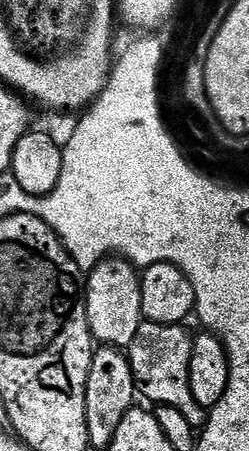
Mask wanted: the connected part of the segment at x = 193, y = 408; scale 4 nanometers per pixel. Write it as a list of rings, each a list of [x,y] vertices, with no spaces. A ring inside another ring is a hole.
[[[141,322],[138,333],[134,333],[134,341],[126,349],[126,354],[136,382],[137,392],[144,395],[152,405],[178,409],[186,421],[194,428],[203,428],[208,421],[208,411],[194,401],[194,393],[190,393],[190,357],[192,356],[193,336],[188,335],[187,326],[171,323]]]

